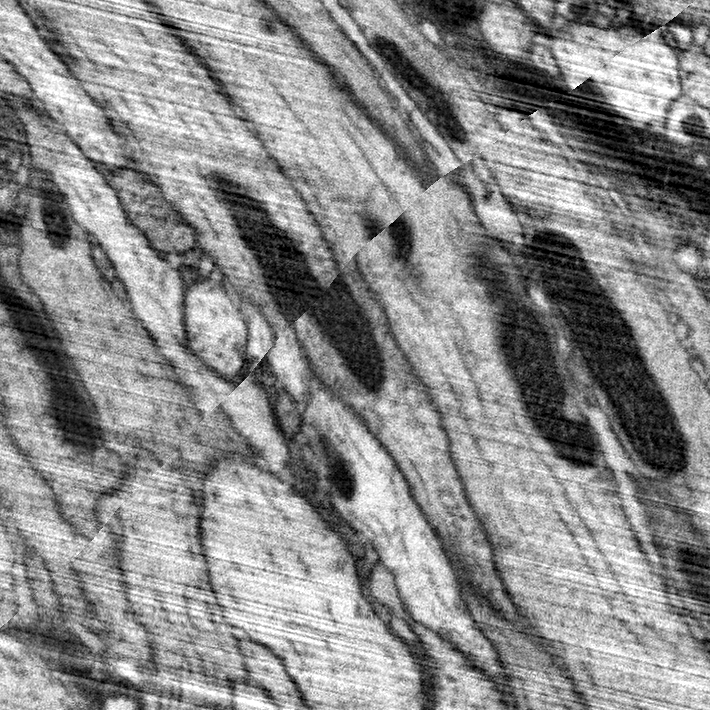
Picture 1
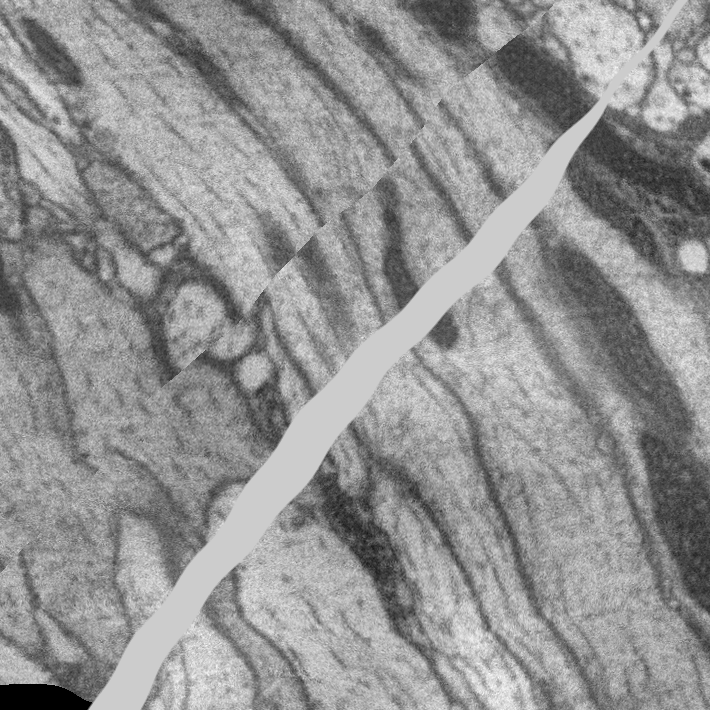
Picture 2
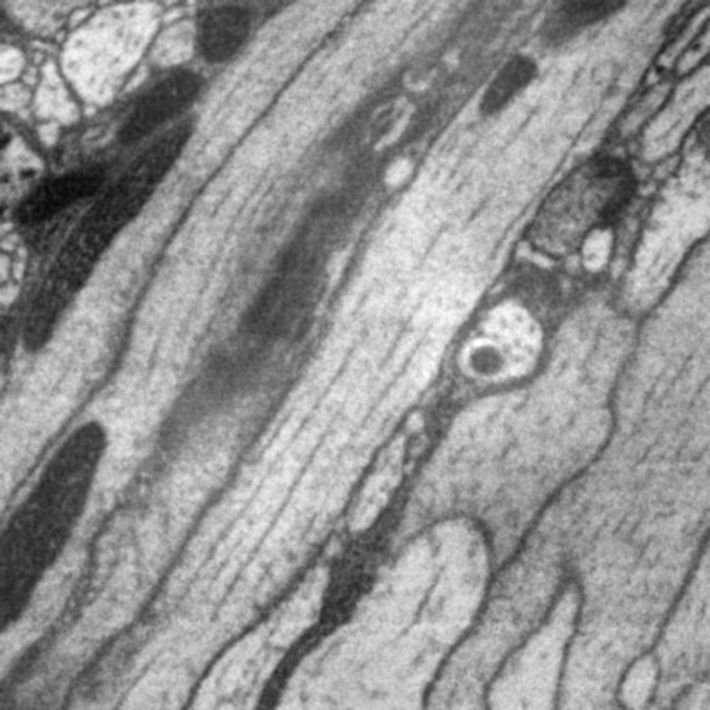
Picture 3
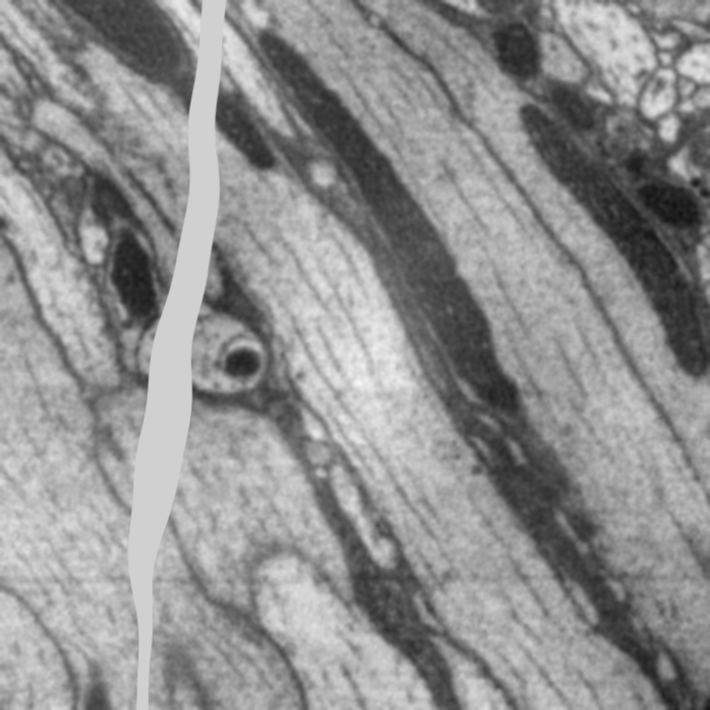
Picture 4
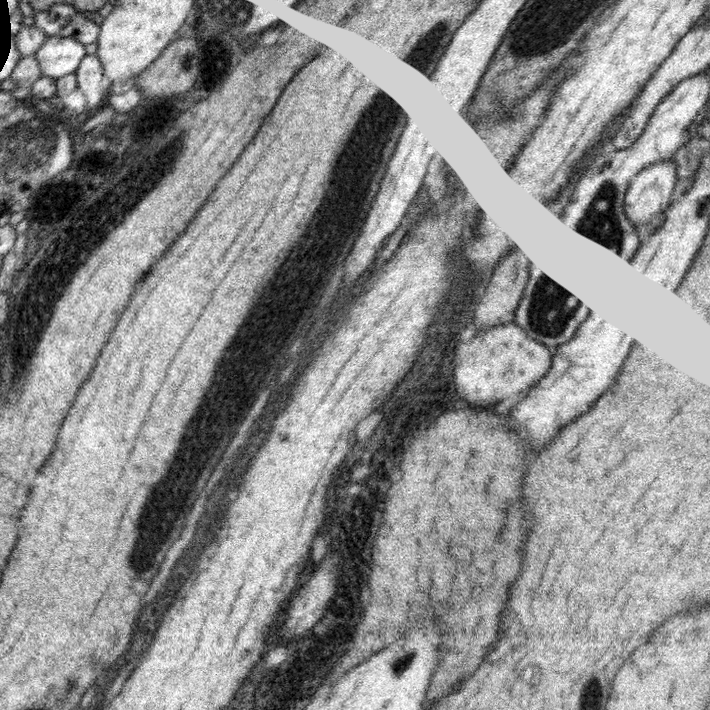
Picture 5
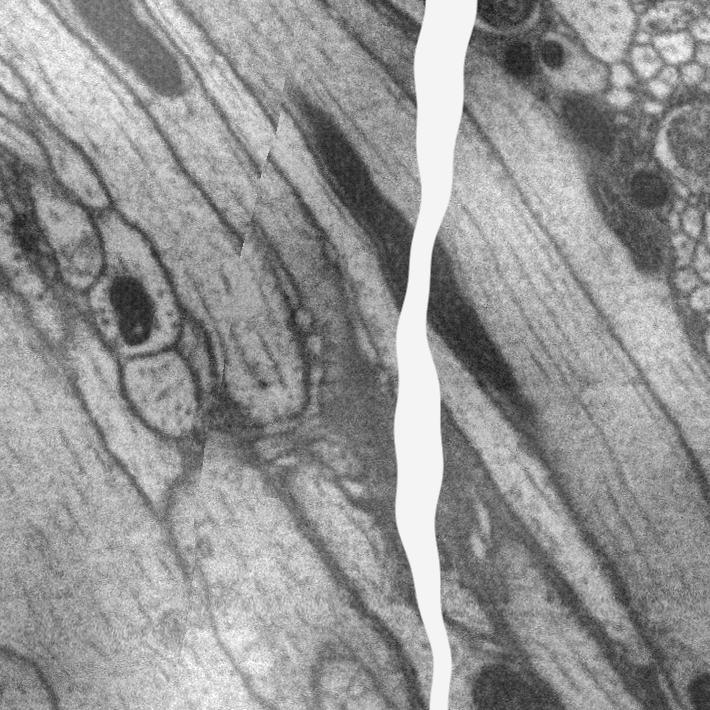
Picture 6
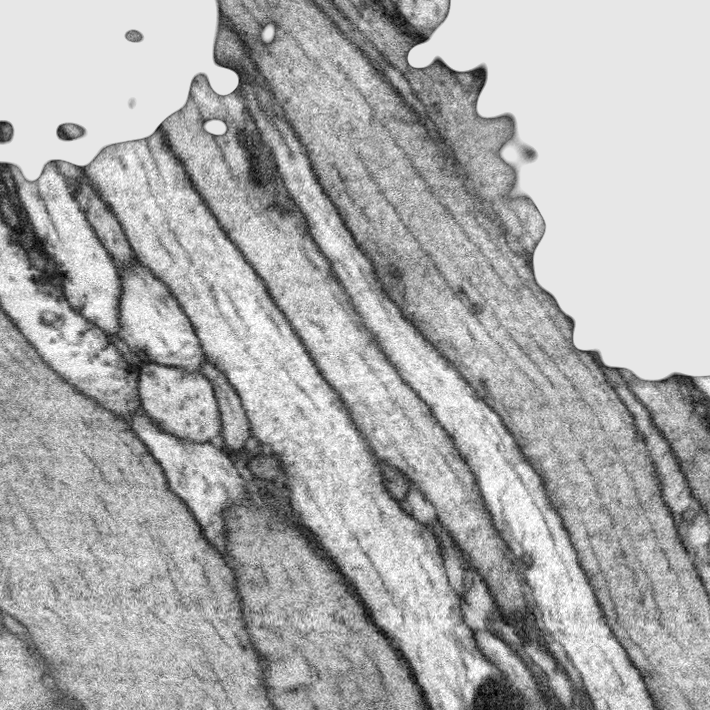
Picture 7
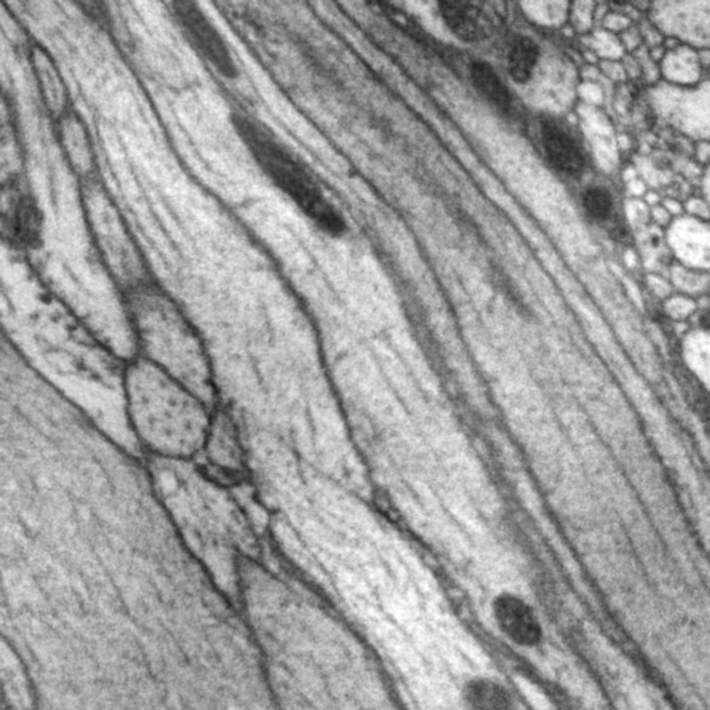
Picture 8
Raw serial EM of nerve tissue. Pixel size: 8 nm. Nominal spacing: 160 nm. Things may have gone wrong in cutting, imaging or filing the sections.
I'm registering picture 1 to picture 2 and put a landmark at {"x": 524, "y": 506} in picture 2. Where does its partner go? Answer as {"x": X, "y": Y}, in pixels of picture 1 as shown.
{"x": 510, "y": 516}

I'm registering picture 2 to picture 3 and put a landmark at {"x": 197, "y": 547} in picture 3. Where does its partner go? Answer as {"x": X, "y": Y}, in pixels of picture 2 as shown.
{"x": 534, "y": 533}

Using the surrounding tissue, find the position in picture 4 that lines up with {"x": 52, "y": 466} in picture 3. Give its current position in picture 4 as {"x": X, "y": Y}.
{"x": 668, "y": 467}

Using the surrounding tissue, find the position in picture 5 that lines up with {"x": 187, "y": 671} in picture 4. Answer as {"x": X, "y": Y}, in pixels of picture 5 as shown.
{"x": 523, "y": 688}

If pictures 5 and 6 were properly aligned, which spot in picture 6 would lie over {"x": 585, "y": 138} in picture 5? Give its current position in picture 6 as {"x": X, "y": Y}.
{"x": 135, "y": 189}

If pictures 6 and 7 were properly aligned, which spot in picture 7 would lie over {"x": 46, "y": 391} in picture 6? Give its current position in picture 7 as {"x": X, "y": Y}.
{"x": 69, "y": 390}

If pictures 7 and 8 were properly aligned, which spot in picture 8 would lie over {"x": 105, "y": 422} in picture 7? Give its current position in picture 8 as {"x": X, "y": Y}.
{"x": 88, "y": 414}

